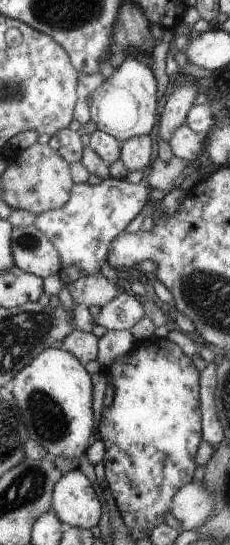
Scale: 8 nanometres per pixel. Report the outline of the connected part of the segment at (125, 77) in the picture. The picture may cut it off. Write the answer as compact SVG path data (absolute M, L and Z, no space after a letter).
M126 57L106 79L101 78L101 82L100 85L95 84L94 91L86 97L90 121L96 130L120 143L143 134L152 135L152 127L156 123L156 87L152 71L134 57Z

